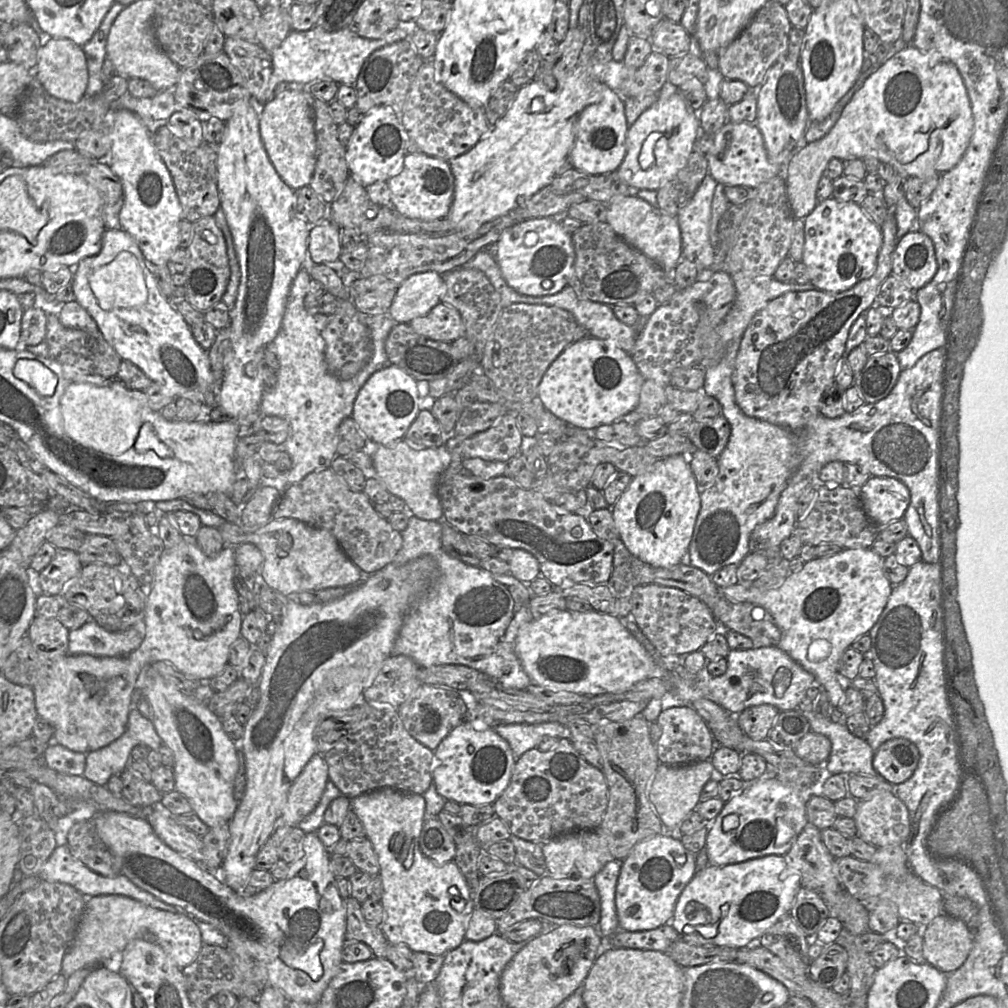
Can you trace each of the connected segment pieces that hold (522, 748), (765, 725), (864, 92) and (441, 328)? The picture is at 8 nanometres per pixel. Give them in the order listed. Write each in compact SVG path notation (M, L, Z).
M559 722L511 723L494 727L495 731L510 745L516 758L538 746L546 736L568 736L565 725Z
M770 704L751 706L737 715L737 722L743 732L753 740L768 738L780 710Z
M907 45L893 57L889 58L871 76L869 76L869 78L867 78L862 87L853 95L849 103L845 106L836 124L824 137L814 142L807 143L805 147L803 147L791 158L786 168L785 184L789 205L792 209L793 215L796 219L805 219L813 211L818 203L816 192L819 180L824 174L824 170L829 161L833 158L839 158L842 161L845 161L854 158L863 159L865 157L873 157L878 159L880 162L890 164L896 170L897 174L905 177L928 177L941 175L942 173L953 168L959 162L969 145L973 132L974 119L971 102L964 80L958 68L953 63L943 60L941 56L931 56L912 45Z
M439 302L427 314L409 322L418 334L432 340L452 342L465 336L465 325L457 309Z

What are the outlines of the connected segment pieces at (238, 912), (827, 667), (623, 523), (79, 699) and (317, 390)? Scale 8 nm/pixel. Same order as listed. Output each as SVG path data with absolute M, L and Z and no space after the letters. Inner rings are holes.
M105 811L96 814L93 820L101 840L119 862L121 874L161 901L181 908L188 916L219 930L227 939L226 947L235 966L249 980L254 980L253 984L276 987L283 992L287 1001L314 1004L320 1000L343 962L341 953L345 945L346 908L335 883L336 876L331 871L328 849L316 832L305 834L302 852L296 860L288 863L289 870L284 879L275 880L272 885L256 895L243 896L228 887L222 878L212 871L167 846L145 818ZM285 943L305 950L299 956L292 957L292 965L289 966L280 959L280 950Z
M871 548L842 549L832 556L806 562L801 571L790 574L779 588L761 590L736 583L719 590L733 603L748 602L764 607L781 632L777 647L813 674L816 682L827 691L832 706L838 708L844 698L844 690L849 686L840 680L842 679L838 672L840 660L856 639L869 633L883 612L893 589L893 585L883 572L883 563L884 558Z
M682 454L658 458L646 472L632 477L628 488L611 506L619 537L629 552L654 567L680 564L689 551L700 511L701 491Z
M183 536L183 541L177 546L164 549L154 570L154 581L149 590L147 590L146 608L144 614L145 637L141 645L134 651L125 656L120 657L98 657L88 654L70 655L66 654L56 660L52 660L52 666L49 673L41 679L33 688L35 696L35 707L39 717L46 720L54 729L54 741L61 744L69 750L87 754L91 751L98 750L107 746L111 742L118 739L126 730L128 724L128 715L131 710L131 695L136 687L136 681L143 668L150 666L156 661L167 661L175 666L177 670L188 676L189 678L200 681L209 681L211 678L220 674L229 661L229 649L231 644L241 636L242 613L239 609L239 594L235 588L235 547L224 546L223 549L215 556L206 556L197 545L195 538L191 536Z
M309 263L295 275L287 297L280 329L273 340L274 354L279 362L276 383L264 390L259 415L279 416L289 423L289 435L280 445L292 461L288 471L277 478L261 480L261 486L270 486L283 492L289 484L302 480L307 474L330 468L337 454L337 432L343 419L350 417L354 400L365 381L377 370L390 365L385 352L385 340L396 323L388 314L369 315L366 325L371 340L371 356L363 368L352 378L342 380L331 374L325 362L325 341L322 331L329 316L311 314L304 306L304 298L309 290L311 276Z

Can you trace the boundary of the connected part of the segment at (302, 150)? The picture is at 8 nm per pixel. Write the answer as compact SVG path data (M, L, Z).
M307 89L287 90L259 108L259 129L268 157L282 180L293 190L308 186L316 163L316 134Z

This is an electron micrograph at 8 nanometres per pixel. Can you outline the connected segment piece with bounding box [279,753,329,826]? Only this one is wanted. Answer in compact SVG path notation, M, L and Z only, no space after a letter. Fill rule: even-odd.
M314 754L289 789L280 822L297 826L319 803L325 790L328 766L322 754Z

